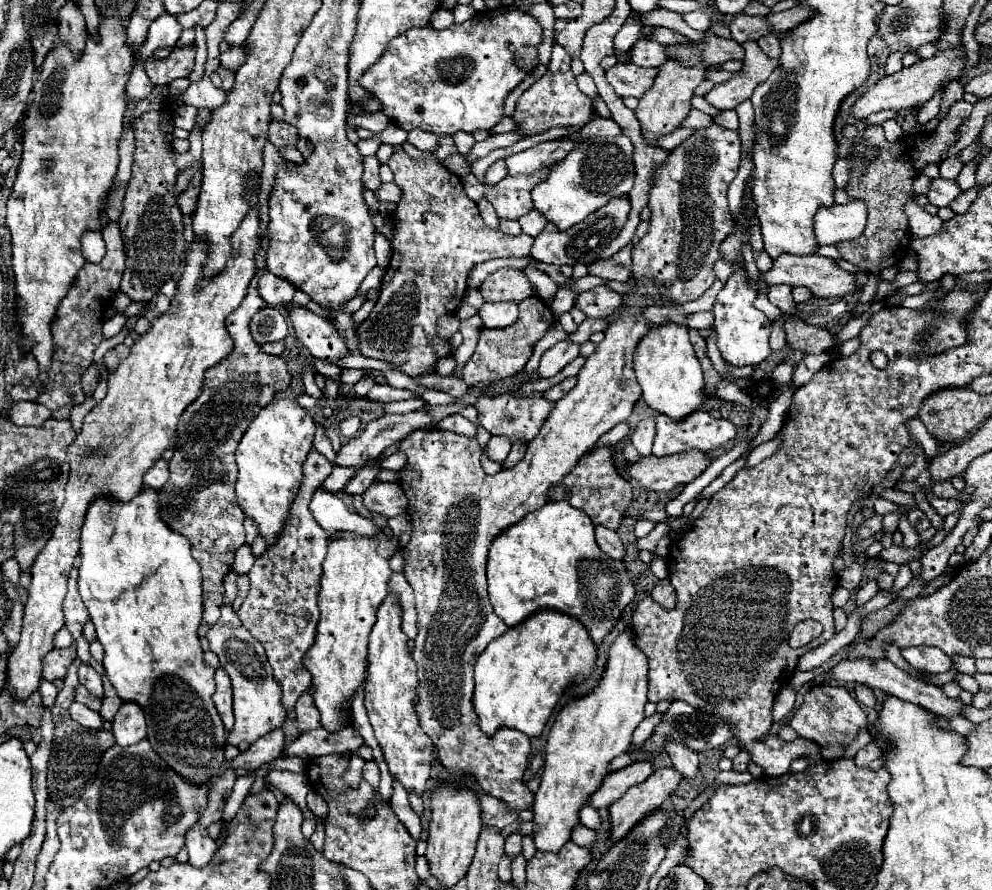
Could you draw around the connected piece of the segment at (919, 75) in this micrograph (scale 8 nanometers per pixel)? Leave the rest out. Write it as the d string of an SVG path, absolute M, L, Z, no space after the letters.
M961 46L961 48L953 48L953 52L945 52L945 56L937 56L937 60L925 60L925 64L917 62L911 68L903 68L891 76L883 76L881 80L877 80L877 84L871 90L867 90L857 98L857 102L851 108L851 116L857 120L865 120L873 112L903 110L917 104L925 104L933 96L933 92L941 86L941 82L961 78L963 64L965 64L965 50Z

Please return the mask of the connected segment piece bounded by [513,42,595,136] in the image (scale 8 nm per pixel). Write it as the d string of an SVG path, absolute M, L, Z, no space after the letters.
M557 42L553 44L553 56L551 56L551 62L547 66L547 72L529 88L521 94L521 98L517 100L517 106L515 106L515 114L513 114L513 120L517 122L517 128L515 132L523 132L525 136L535 136L535 134L541 134L541 132L547 132L549 128L553 126L585 126L591 116L593 116L593 102L577 88L577 82L575 82L575 76L571 72L571 56L565 52L565 48L561 48Z

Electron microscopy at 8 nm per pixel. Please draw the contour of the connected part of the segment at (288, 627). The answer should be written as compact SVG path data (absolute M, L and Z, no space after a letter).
M309 452L303 464L303 480L299 492L289 508L289 518L285 520L273 546L267 546L261 556L257 556L249 578L251 590L239 608L239 618L243 626L259 640L265 648L267 660L273 668L273 676L283 688L283 706L287 712L295 708L297 698L311 688L311 672L303 666L303 656L313 642L319 608L317 608L317 580L321 578L321 564L327 556L329 534L315 522L309 512L309 502L315 490L331 474L333 466L322 454Z

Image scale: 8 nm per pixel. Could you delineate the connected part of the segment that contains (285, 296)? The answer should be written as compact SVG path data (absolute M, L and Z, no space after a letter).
M267 272L265 276L261 276L261 284L259 284L259 292L263 296L263 300L271 306L277 304L285 304L293 298L295 294L295 286L271 272Z

